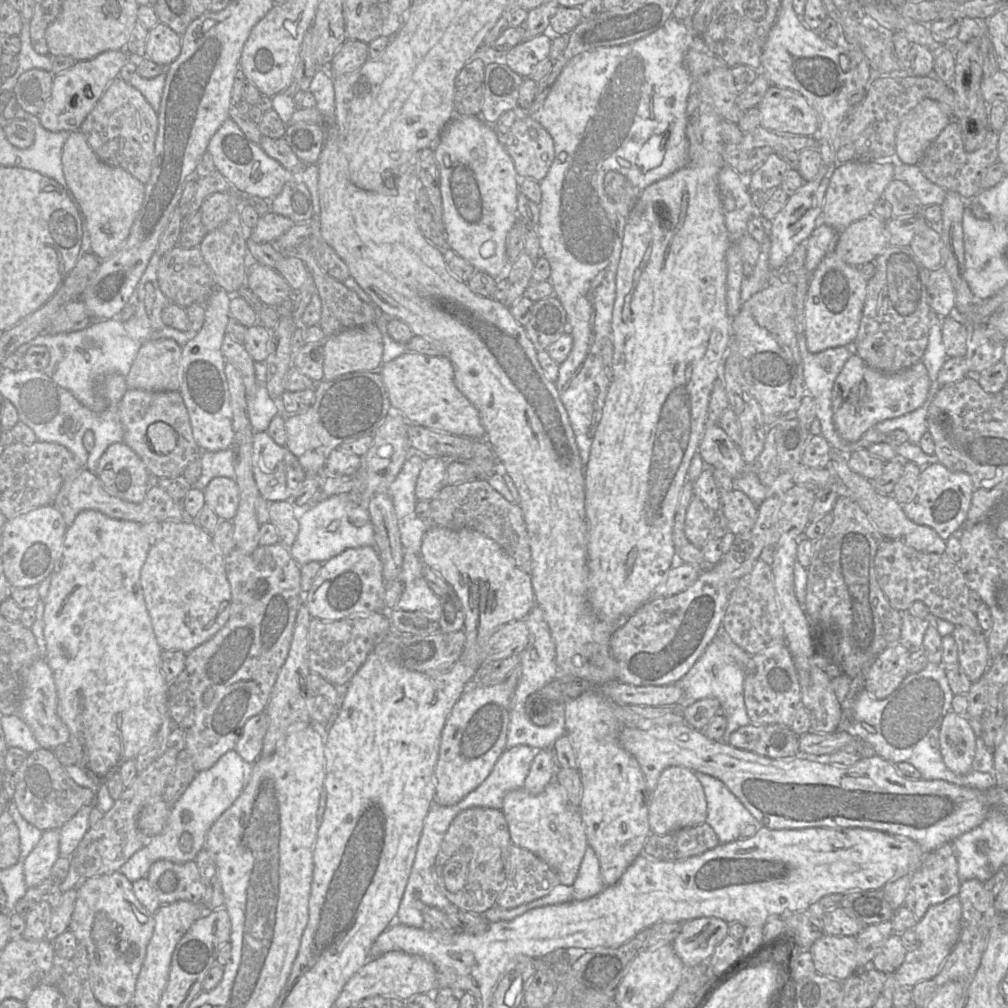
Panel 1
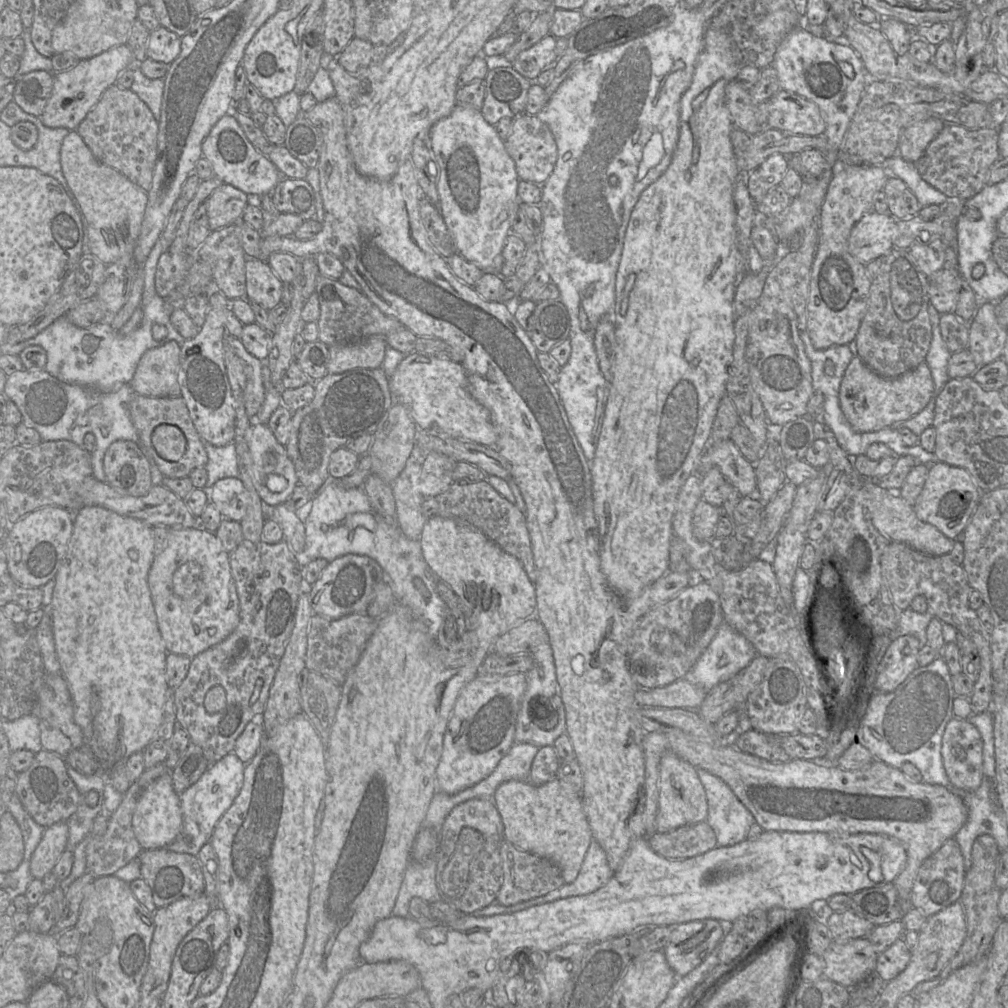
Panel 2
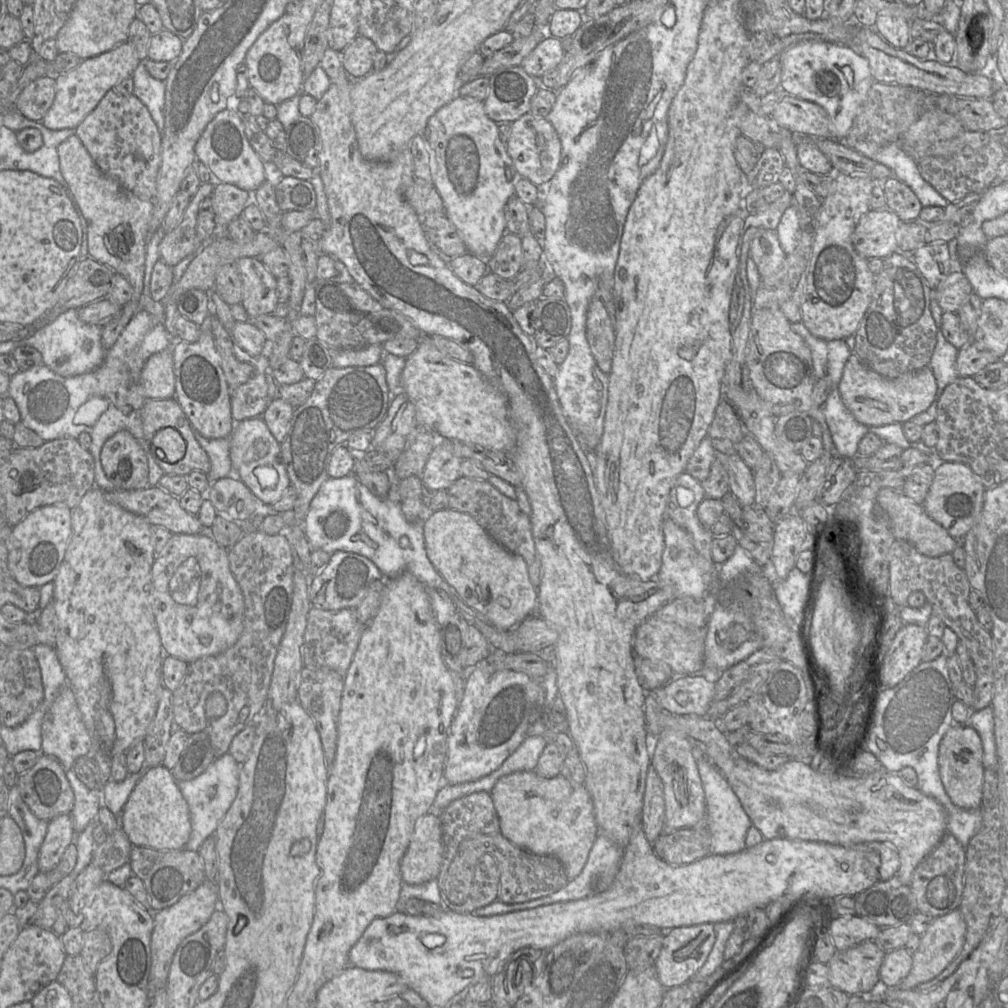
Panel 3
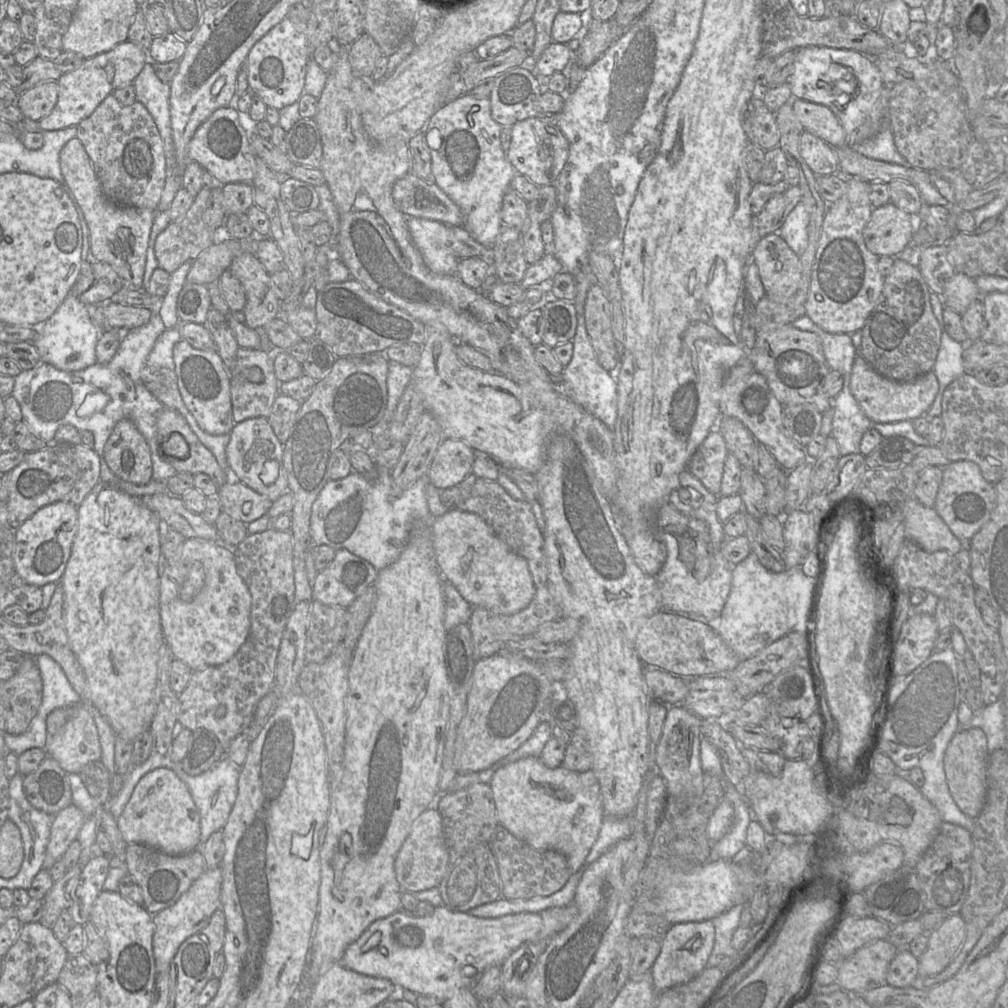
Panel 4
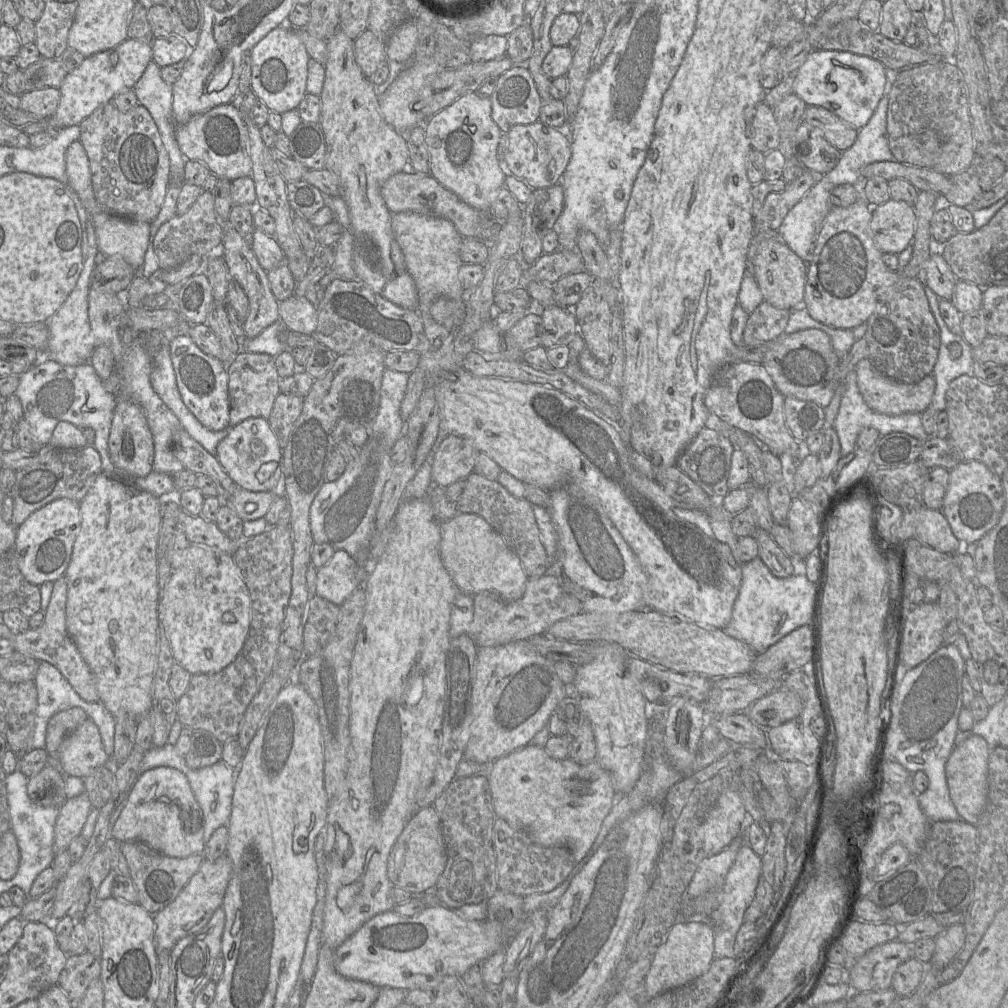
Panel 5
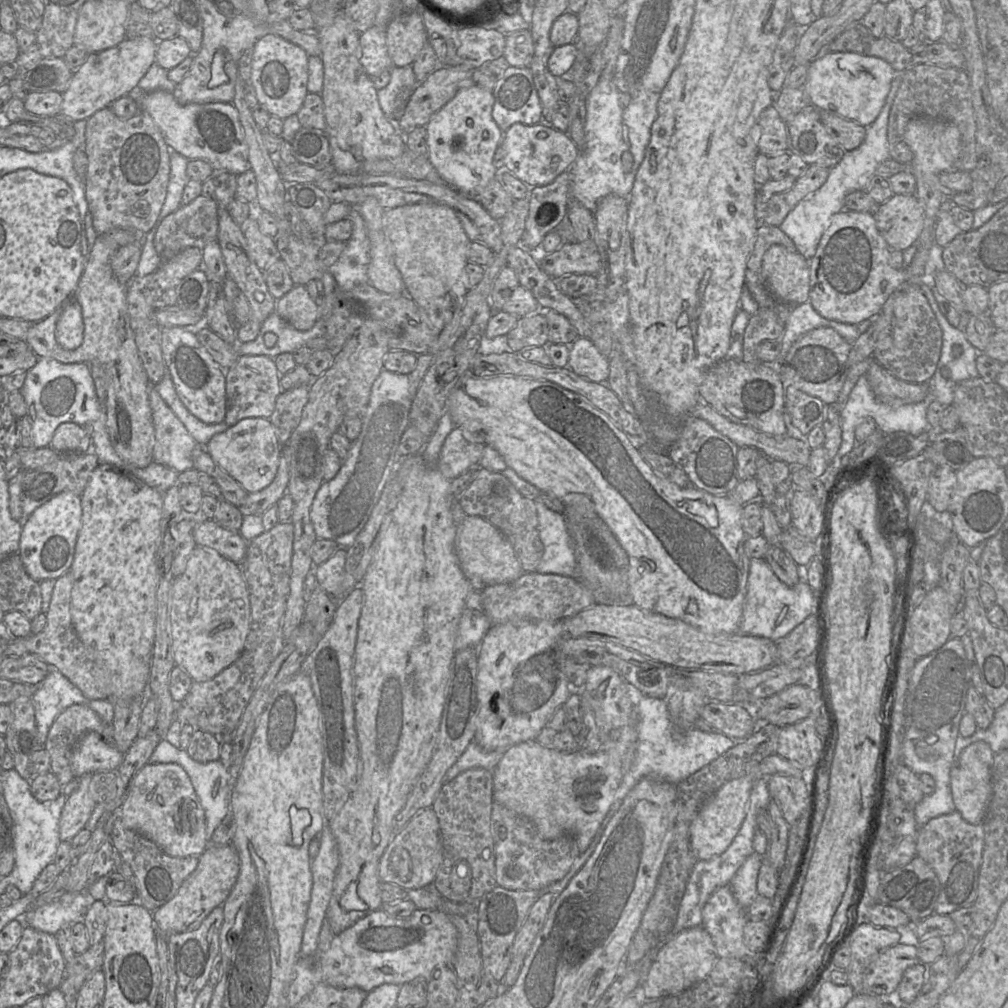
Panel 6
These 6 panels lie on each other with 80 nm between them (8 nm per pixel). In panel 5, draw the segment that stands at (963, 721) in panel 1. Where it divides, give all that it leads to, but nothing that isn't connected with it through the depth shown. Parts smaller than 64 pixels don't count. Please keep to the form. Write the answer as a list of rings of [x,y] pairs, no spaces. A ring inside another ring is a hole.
[[[972,735],[954,747],[946,765],[946,779],[951,800],[961,819],[976,825],[983,814],[988,800],[988,759],[990,748],[980,735]]]

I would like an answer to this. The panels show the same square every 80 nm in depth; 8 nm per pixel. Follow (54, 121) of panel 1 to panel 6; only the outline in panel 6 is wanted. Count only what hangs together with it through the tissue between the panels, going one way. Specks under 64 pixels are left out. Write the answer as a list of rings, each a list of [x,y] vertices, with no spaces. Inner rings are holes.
[[[153,37],[125,38],[112,48],[89,54],[85,63],[73,74],[63,93],[61,114],[75,122],[87,120],[98,110],[109,107],[118,98],[135,94],[139,81],[156,62],[157,43]]]

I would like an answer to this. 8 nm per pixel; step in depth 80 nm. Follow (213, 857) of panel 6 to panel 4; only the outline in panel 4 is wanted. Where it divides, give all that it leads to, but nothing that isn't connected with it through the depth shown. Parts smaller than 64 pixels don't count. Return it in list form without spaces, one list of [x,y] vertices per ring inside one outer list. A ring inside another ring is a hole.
[[[220,867],[206,869],[174,905],[153,914],[152,920],[155,924],[155,930],[152,945],[156,963],[156,975],[164,970],[169,970],[170,963],[179,946],[188,937],[203,929],[209,923],[213,912],[220,908],[221,886],[222,873]]]

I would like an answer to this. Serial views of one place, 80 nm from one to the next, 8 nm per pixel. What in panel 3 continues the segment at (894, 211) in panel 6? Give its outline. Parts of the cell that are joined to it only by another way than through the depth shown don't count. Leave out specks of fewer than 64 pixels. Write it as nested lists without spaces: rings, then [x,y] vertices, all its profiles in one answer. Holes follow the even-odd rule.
[[[870,209],[857,224],[852,242],[860,256],[885,259],[898,250],[897,233],[901,219],[890,209]]]

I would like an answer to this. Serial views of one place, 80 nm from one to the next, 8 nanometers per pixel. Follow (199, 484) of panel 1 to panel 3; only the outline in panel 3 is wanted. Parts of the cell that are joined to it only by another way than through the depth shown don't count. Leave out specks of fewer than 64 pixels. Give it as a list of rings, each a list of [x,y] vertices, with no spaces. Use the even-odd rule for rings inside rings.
[[[194,428],[193,432],[197,441],[206,451],[210,459],[211,469],[207,473],[209,483],[213,484],[217,480],[227,477],[232,469],[230,459],[230,437],[208,439],[203,437]]]

